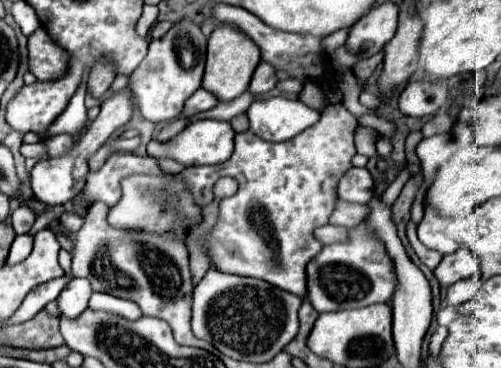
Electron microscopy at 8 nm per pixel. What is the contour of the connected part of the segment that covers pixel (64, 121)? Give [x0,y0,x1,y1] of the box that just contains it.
[48,72,89,135]

